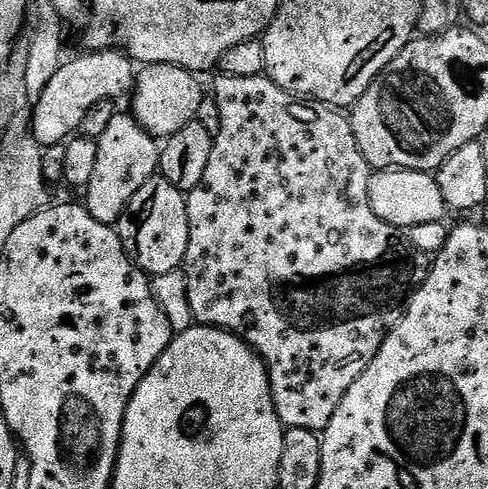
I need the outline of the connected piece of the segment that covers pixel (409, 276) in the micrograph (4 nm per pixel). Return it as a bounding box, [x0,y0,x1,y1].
[183,75,431,435]

